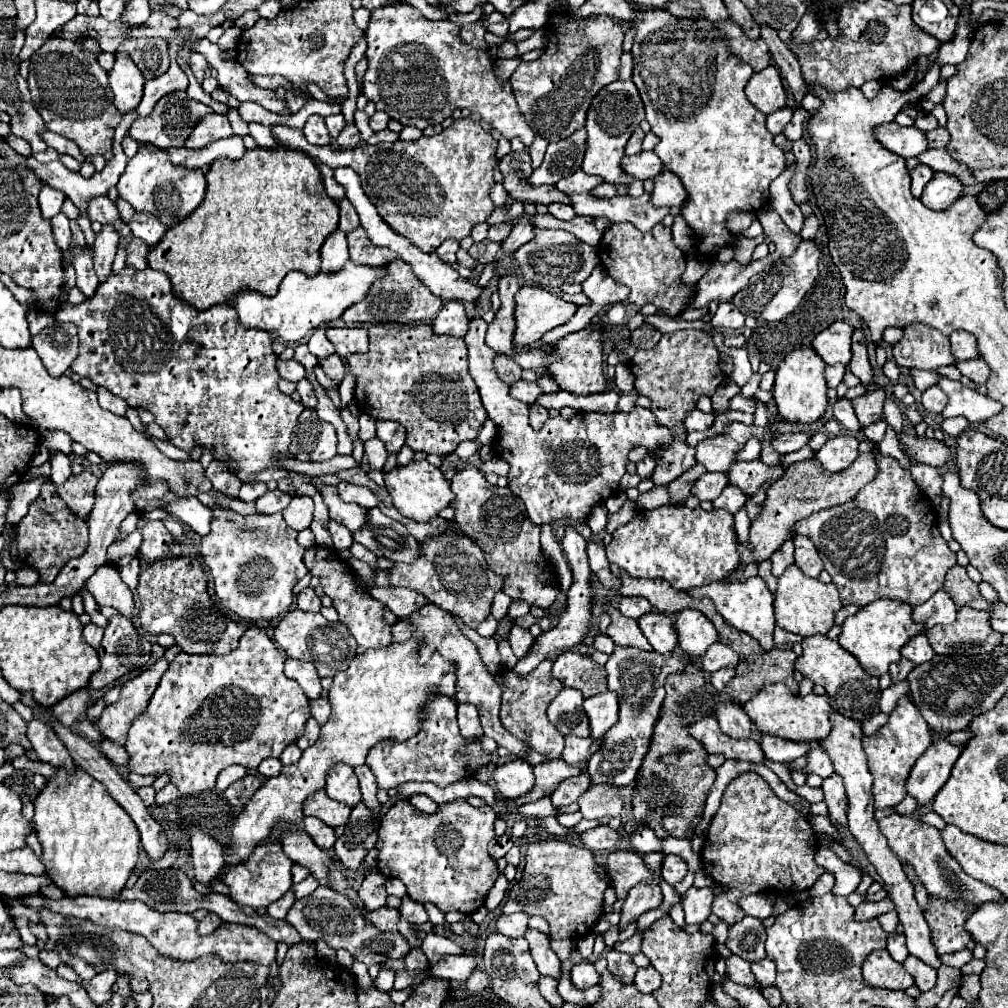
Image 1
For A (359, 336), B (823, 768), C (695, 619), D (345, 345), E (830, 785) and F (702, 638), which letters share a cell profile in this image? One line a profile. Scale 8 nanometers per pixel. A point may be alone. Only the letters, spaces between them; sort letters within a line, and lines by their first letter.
A D
B
C F
E

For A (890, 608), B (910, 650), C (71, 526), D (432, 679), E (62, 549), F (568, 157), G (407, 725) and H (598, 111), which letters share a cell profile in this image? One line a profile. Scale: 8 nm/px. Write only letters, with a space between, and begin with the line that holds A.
A
B
C E
D G
F
H

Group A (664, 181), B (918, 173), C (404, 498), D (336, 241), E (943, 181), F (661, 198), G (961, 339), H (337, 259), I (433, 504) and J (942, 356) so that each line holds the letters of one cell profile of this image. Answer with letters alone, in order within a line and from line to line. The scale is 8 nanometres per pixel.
A F
B
C I
D H
E
G
J

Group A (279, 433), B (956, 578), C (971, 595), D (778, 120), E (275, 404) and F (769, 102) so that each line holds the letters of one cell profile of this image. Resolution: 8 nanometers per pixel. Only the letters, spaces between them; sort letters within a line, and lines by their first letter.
A E
B C
D
F

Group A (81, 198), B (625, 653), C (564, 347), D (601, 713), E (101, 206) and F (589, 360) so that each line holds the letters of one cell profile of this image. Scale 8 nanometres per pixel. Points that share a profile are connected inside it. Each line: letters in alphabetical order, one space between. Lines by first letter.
A
B
C F
D
E

